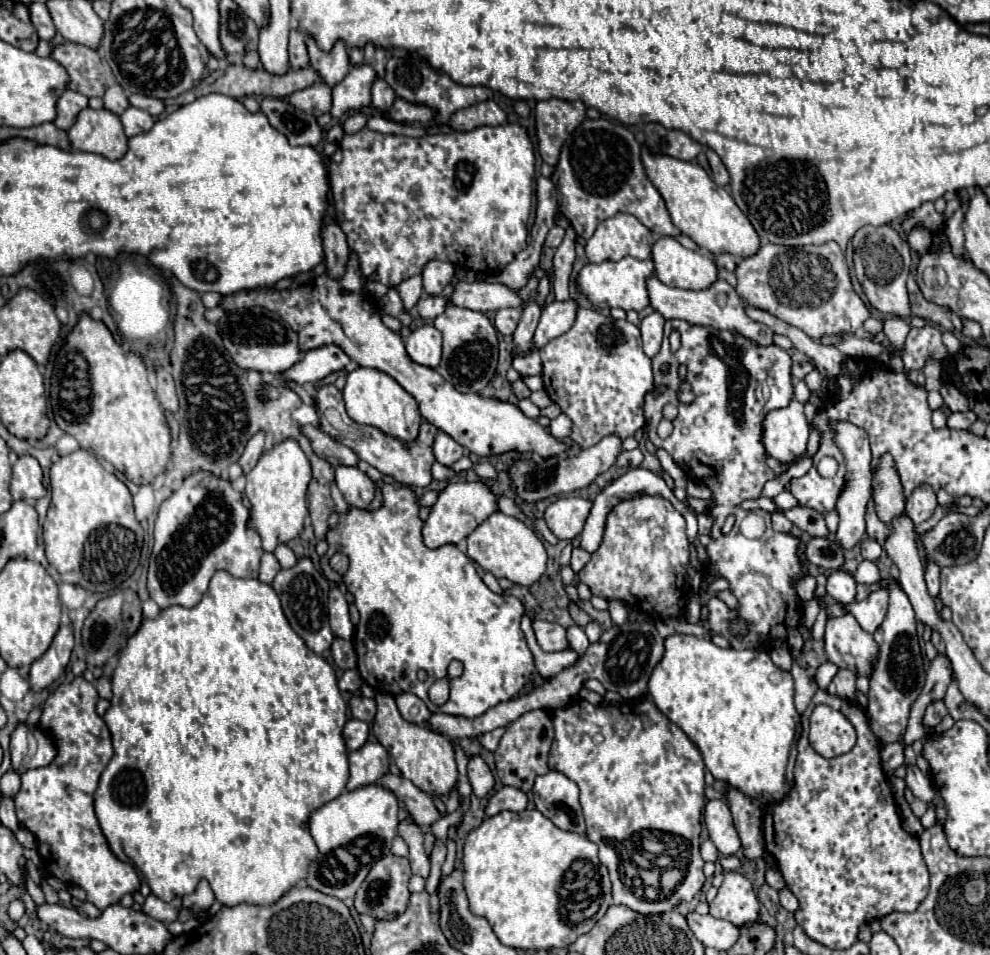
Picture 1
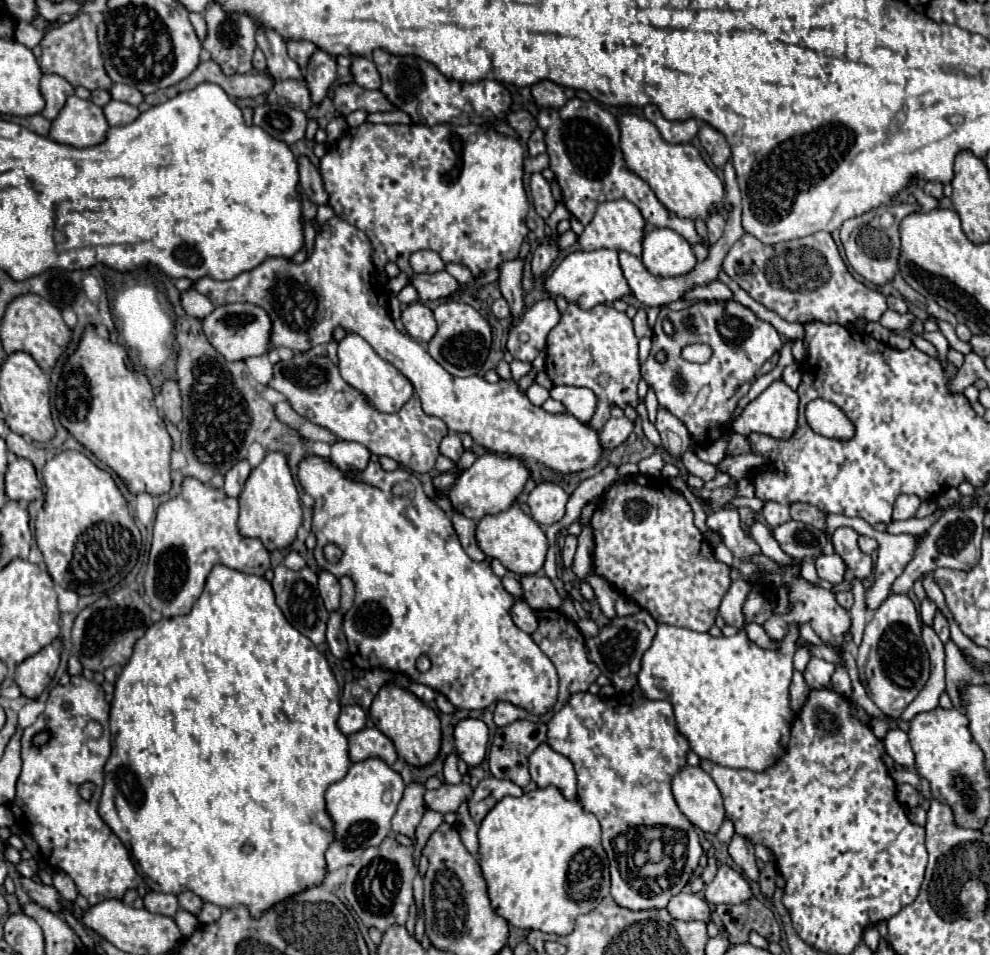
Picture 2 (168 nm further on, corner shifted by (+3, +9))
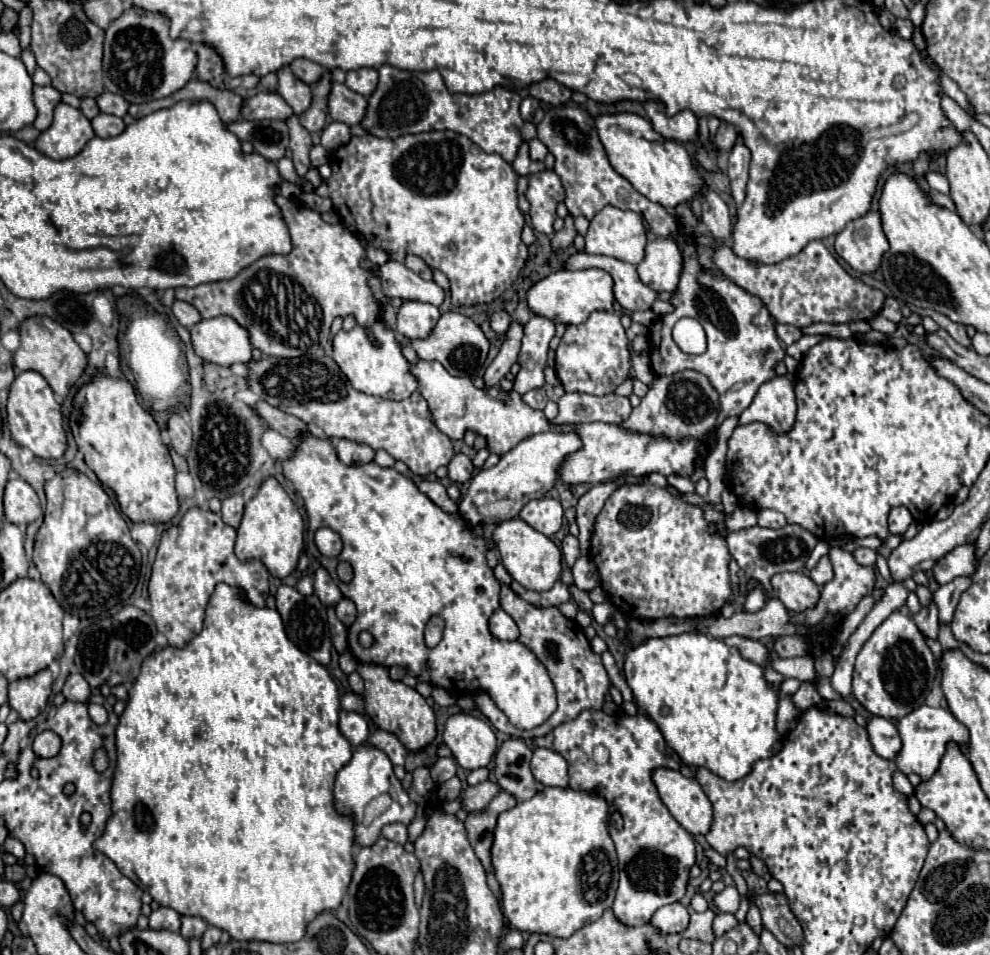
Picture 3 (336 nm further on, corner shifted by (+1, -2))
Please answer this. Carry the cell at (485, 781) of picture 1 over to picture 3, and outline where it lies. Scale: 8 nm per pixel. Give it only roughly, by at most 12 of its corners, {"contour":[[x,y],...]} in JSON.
{"contour":[[472,713],[450,715],[442,739],[468,771],[498,747],[492,727]]}

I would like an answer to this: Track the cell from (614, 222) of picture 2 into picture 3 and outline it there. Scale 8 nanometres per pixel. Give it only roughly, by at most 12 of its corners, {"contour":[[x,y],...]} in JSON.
{"contour":[[606,205],[586,251],[638,265],[646,229],[638,213]]}

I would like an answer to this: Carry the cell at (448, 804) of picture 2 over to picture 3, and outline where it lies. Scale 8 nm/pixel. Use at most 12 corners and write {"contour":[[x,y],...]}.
{"contour":[[492,781],[464,791],[464,809],[482,811],[500,791]]}

